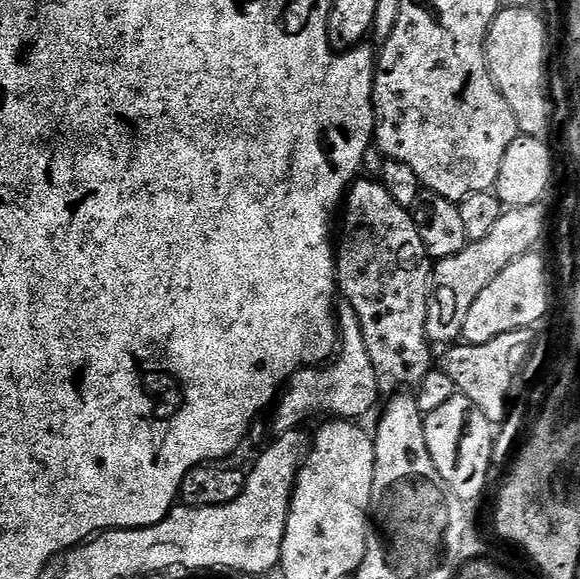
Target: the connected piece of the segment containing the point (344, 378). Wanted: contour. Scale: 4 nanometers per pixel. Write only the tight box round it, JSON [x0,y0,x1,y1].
[275,302,379,422]

